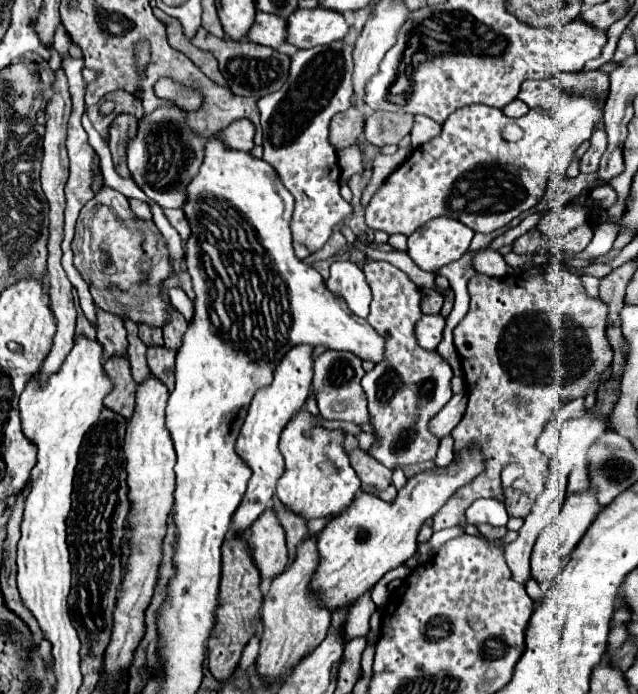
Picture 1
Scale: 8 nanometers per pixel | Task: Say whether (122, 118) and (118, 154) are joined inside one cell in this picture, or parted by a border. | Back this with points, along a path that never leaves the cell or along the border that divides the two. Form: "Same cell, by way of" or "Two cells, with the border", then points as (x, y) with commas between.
Same cell, by way of (122, 136)

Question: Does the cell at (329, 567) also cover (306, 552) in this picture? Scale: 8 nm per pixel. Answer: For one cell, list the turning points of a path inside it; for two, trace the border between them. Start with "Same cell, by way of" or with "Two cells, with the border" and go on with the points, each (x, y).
Two cells, with the border (318, 535), (317, 549), (320, 555), (320, 563), (312, 580), (312, 586), (323, 595), (325, 605), (328, 605), (333, 611)

